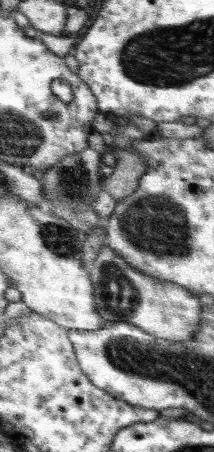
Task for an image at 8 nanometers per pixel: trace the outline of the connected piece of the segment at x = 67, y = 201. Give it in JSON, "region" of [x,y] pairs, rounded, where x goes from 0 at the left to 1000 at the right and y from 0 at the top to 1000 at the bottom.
{"region":[[[411,323],[355,341],[290,350],[252,367],[215,372],[206,385],[182,389],[196,409],[206,409],[201,458],[318,491],[341,507],[393,513],[402,522],[430,515],[439,502],[500,500],[500,487],[458,480],[430,460],[439,436],[481,414],[481,398],[467,396],[472,350],[467,336]]]}

